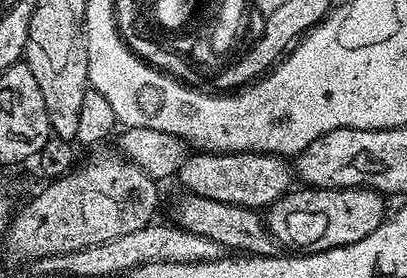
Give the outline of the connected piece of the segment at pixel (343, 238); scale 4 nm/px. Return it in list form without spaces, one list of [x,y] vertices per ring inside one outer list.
[[[309,188],[289,190],[266,209],[266,223],[277,245],[284,250],[325,252],[362,242],[386,219],[385,197],[373,188]]]

